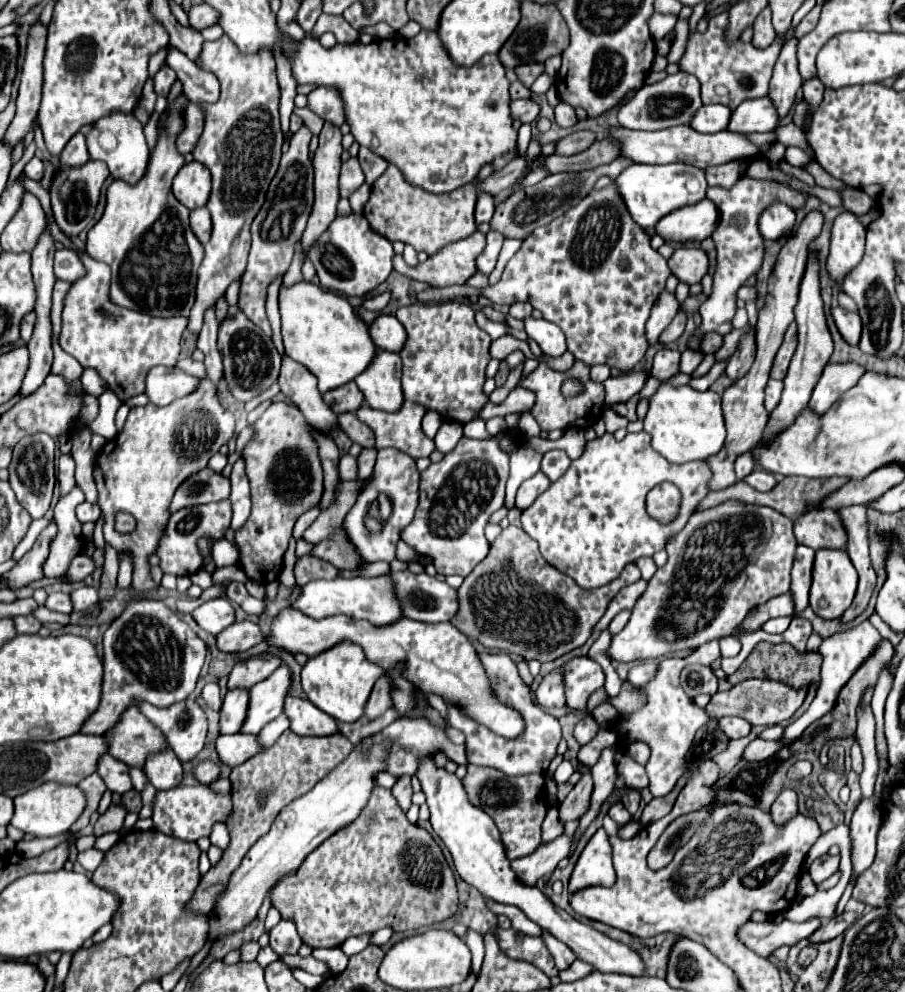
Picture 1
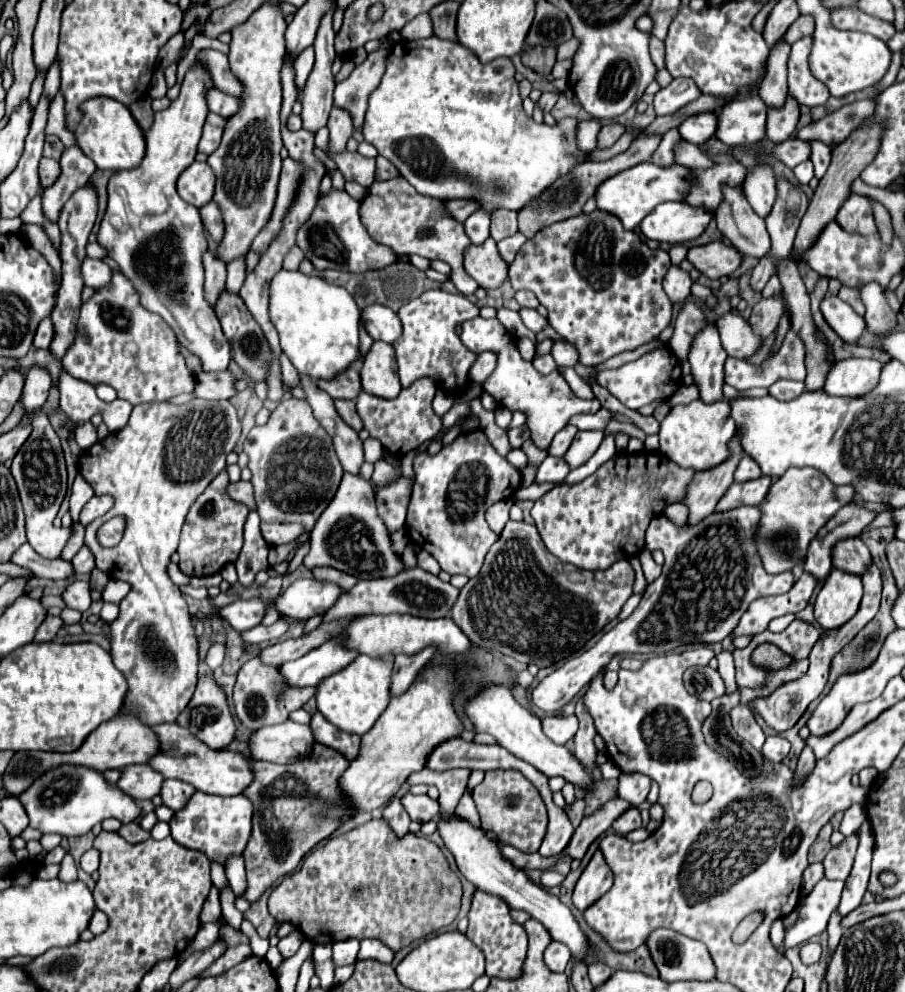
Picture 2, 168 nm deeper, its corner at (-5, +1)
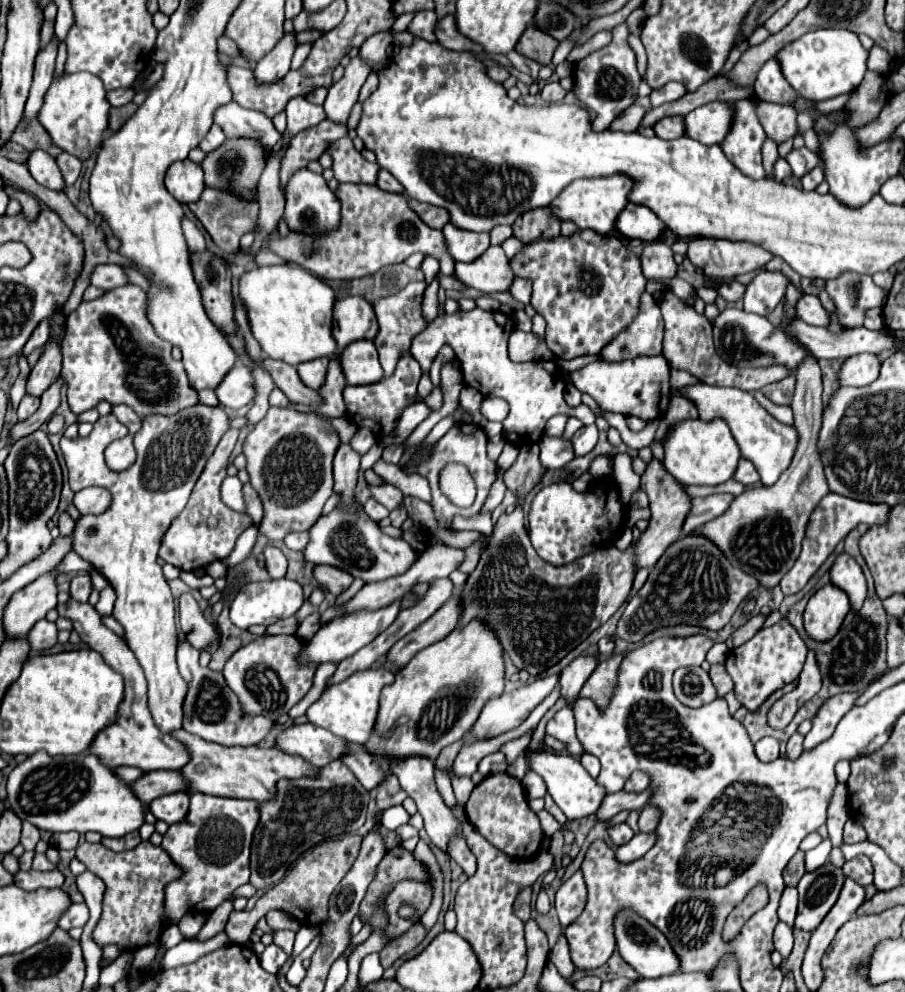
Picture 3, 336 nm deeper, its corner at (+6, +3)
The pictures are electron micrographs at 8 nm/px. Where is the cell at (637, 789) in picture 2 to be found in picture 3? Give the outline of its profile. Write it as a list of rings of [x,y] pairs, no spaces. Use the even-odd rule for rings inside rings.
[[[634,771],[632,775],[630,775],[630,779],[626,781],[626,791],[644,791],[644,789],[648,789],[650,787],[650,777],[648,777],[648,773],[644,773],[644,771]]]

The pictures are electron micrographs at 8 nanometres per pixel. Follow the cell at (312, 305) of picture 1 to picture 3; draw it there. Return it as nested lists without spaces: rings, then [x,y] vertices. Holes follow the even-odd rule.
[[[298,265],[256,267],[240,277],[240,301],[246,305],[250,331],[264,355],[288,365],[300,365],[316,357],[332,357],[336,341],[332,337],[332,307],[336,301],[330,285],[300,269]]]

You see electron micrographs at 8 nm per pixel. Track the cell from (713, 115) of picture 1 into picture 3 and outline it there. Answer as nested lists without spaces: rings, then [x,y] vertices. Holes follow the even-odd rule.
[[[664,117],[654,127],[656,137],[660,139],[676,139],[684,135],[684,119],[682,117]]]

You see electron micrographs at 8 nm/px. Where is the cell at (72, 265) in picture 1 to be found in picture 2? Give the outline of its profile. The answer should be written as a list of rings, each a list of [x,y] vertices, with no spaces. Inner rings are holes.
[[[85,259],[83,261],[83,267],[81,267],[81,275],[83,275],[83,281],[87,287],[103,287],[109,283],[111,279],[111,267],[105,265],[103,261],[99,259]]]

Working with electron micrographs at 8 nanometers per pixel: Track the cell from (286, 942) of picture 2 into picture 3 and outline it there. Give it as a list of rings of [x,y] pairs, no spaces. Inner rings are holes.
[[[268,945],[266,949],[264,949],[264,953],[260,955],[260,963],[262,963],[262,967],[268,971],[268,973],[272,973],[272,975],[276,975],[280,969],[282,969],[282,965],[286,963],[286,959],[288,959],[288,955],[278,947],[278,945]]]

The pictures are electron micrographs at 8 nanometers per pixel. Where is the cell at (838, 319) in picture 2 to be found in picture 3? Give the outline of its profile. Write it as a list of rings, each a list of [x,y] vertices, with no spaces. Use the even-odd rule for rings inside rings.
[[[802,295],[796,303],[796,317],[802,319],[808,325],[818,325],[818,327],[826,327],[830,321],[828,311],[820,305],[816,295]]]

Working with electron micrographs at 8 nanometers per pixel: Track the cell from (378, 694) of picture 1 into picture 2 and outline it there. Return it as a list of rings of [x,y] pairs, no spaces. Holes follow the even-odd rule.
[[[429,647],[429,649],[421,651],[419,655],[413,655],[413,657],[407,657],[407,655],[397,655],[395,657],[393,675],[391,675],[391,697],[397,697],[411,687],[419,669],[429,663],[431,655],[433,655],[433,649]]]

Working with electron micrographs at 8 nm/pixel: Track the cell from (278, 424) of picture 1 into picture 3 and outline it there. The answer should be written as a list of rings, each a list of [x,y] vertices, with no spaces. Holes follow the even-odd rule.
[[[270,407],[266,417],[250,431],[244,443],[244,455],[248,461],[250,483],[258,491],[264,503],[264,519],[260,523],[260,533],[264,533],[270,541],[282,541],[292,531],[308,531],[320,517],[324,503],[332,495],[334,479],[332,479],[332,459],[336,449],[340,447],[340,437],[330,421],[320,419],[312,413],[298,413],[290,407],[276,409]]]

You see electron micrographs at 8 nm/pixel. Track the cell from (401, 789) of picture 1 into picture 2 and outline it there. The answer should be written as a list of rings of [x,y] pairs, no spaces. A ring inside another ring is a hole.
[[[397,795],[395,799],[391,799],[391,803],[385,807],[383,811],[383,817],[389,821],[391,829],[401,837],[409,831],[409,823],[411,823],[411,817],[407,815],[403,803],[401,803],[401,797]]]

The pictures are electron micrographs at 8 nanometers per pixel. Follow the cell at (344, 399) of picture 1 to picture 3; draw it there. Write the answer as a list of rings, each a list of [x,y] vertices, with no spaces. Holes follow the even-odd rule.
[[[320,357],[316,361],[306,361],[304,365],[298,365],[298,377],[302,379],[302,383],[310,389],[318,389],[324,383],[324,375],[326,375],[326,367],[328,367],[328,357]]]

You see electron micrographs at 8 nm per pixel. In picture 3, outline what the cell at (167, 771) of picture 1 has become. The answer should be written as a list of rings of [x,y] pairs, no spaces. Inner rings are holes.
[[[172,793],[172,795],[164,795],[158,797],[156,801],[150,803],[150,811],[154,813],[156,819],[174,825],[186,819],[188,815],[188,805],[190,805],[190,797],[186,793]]]

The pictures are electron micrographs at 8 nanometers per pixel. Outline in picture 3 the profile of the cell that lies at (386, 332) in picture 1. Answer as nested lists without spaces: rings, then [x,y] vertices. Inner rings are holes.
[[[344,297],[334,305],[334,329],[338,349],[344,349],[348,343],[358,339],[372,339],[378,333],[378,321],[374,309],[364,297]]]

